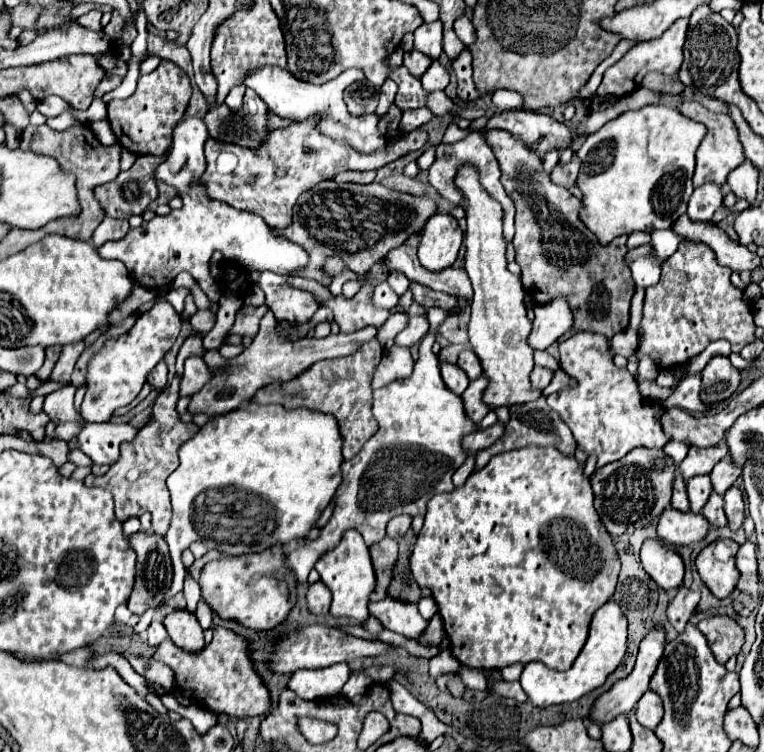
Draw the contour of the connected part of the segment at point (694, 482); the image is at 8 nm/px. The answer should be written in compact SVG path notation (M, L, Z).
M699 475L699 477L691 477L687 481L687 495L689 495L689 505L691 511L701 513L703 505L707 503L707 497L711 495L713 487L711 487L711 479L709 475Z

